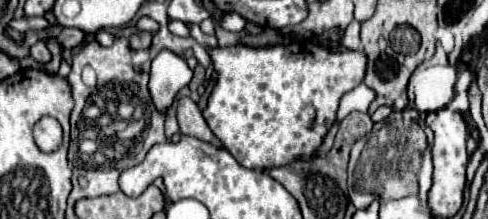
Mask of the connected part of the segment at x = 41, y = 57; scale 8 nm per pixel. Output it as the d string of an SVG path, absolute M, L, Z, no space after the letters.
M38 41L36 45L32 45L30 55L32 55L38 63L46 63L46 61L50 61L50 51L46 49L46 43L44 43L44 41Z

